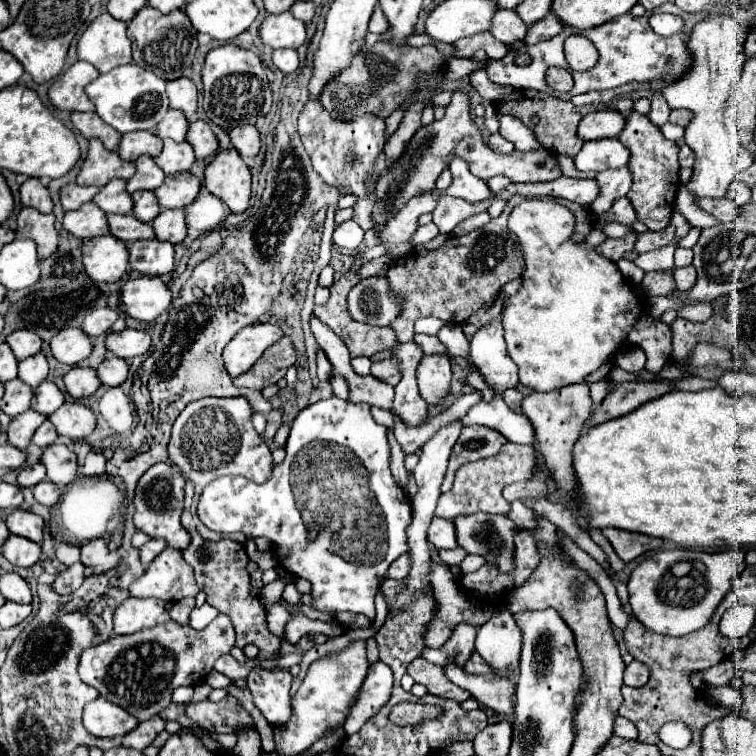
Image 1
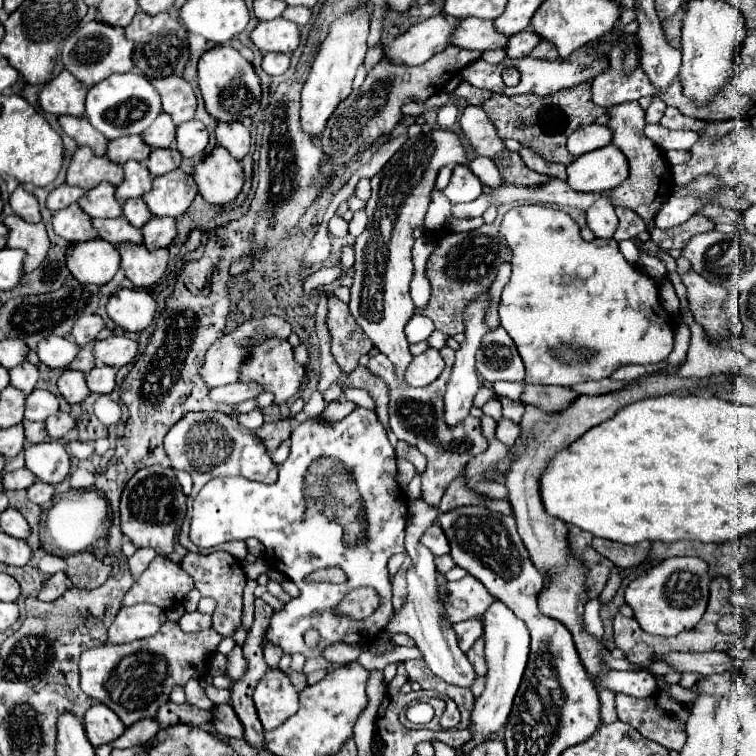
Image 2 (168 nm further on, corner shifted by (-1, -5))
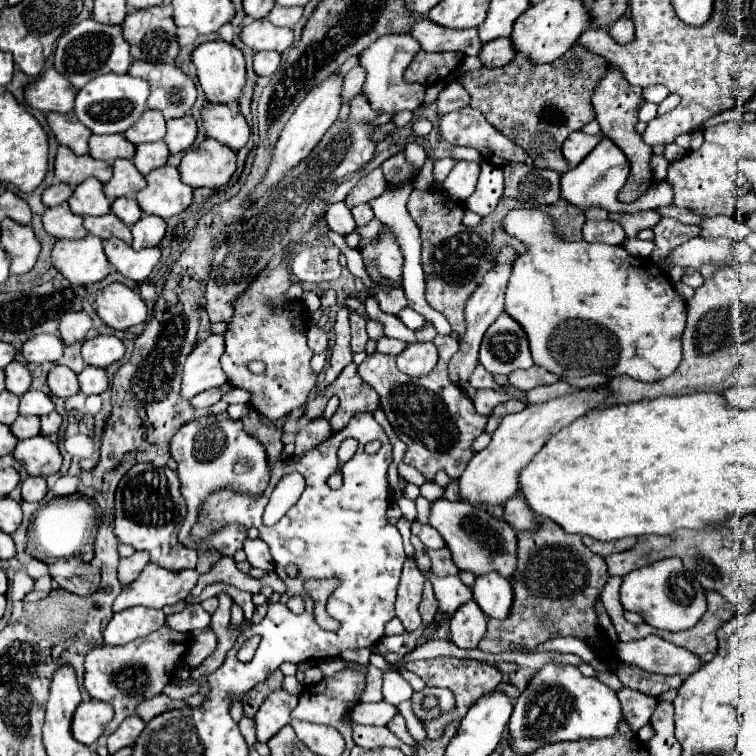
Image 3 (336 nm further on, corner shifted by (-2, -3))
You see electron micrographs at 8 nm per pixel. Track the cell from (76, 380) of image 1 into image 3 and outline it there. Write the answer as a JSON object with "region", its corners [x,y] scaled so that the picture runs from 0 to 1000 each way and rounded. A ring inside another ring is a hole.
{"region":[[[71,483],[66,491],[63,491],[63,499],[61,499],[61,509],[66,512],[66,517],[74,522],[74,525],[93,525],[93,522],[101,522],[106,515],[103,515],[103,501],[101,501],[101,493],[85,483]]]}

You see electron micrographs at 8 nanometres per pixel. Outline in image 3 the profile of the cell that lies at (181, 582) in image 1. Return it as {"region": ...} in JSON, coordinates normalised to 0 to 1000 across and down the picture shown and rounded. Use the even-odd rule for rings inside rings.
{"region":[[[196,745],[190,755],[183,761],[183,766],[161,779],[161,784],[153,790],[148,800],[148,808],[156,811],[180,800],[214,806],[217,800],[243,795],[249,784],[257,779],[262,761],[265,758],[259,758],[259,753],[225,758],[212,747]]]}

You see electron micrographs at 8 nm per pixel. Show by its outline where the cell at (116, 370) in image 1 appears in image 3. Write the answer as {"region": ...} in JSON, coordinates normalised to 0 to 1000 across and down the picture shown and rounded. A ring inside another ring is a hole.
{"region":[[[111,485],[111,491],[103,493],[103,509],[111,522],[132,522],[143,512],[143,496],[138,488]]]}

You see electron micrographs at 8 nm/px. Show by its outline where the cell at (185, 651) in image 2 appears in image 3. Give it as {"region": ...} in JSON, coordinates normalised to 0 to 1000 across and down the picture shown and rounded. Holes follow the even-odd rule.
{"region":[[[217,827],[209,835],[198,837],[196,843],[172,848],[164,856],[135,853],[135,856],[124,856],[114,866],[114,877],[111,877],[111,882],[114,882],[114,890],[111,890],[114,914],[122,919],[122,925],[140,927],[151,935],[151,948],[143,956],[143,962],[138,962],[138,970],[135,970],[138,975],[143,975],[159,959],[161,951],[177,946],[177,938],[185,927],[214,917],[214,911],[228,898],[233,877],[246,866],[249,851],[251,851],[251,840],[228,835],[225,829]]]}

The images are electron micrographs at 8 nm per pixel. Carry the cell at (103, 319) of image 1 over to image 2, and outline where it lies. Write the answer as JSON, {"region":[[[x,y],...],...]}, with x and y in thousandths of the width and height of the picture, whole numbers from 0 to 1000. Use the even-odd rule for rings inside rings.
{"region":[[[110,417],[99,425],[97,430],[97,446],[102,451],[102,456],[115,456],[118,451],[123,451],[128,446],[128,440],[139,433],[139,425],[131,417]]]}

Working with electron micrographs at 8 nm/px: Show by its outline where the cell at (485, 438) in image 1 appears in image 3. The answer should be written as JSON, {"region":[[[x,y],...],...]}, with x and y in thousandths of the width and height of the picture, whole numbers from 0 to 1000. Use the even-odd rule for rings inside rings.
{"region":[[[574,446],[574,456],[579,462],[579,480],[571,493],[561,499],[540,499],[532,496],[524,485],[521,470],[492,467],[484,472],[479,483],[474,483],[474,493],[481,507],[492,509],[492,515],[503,525],[503,536],[521,565],[524,575],[537,586],[534,612],[550,618],[563,634],[571,634],[579,623],[590,623],[593,631],[606,634],[624,607],[622,589],[640,570],[646,552],[632,549],[627,533],[616,525],[611,512],[593,499],[593,478],[606,464],[606,451],[601,446]]]}

